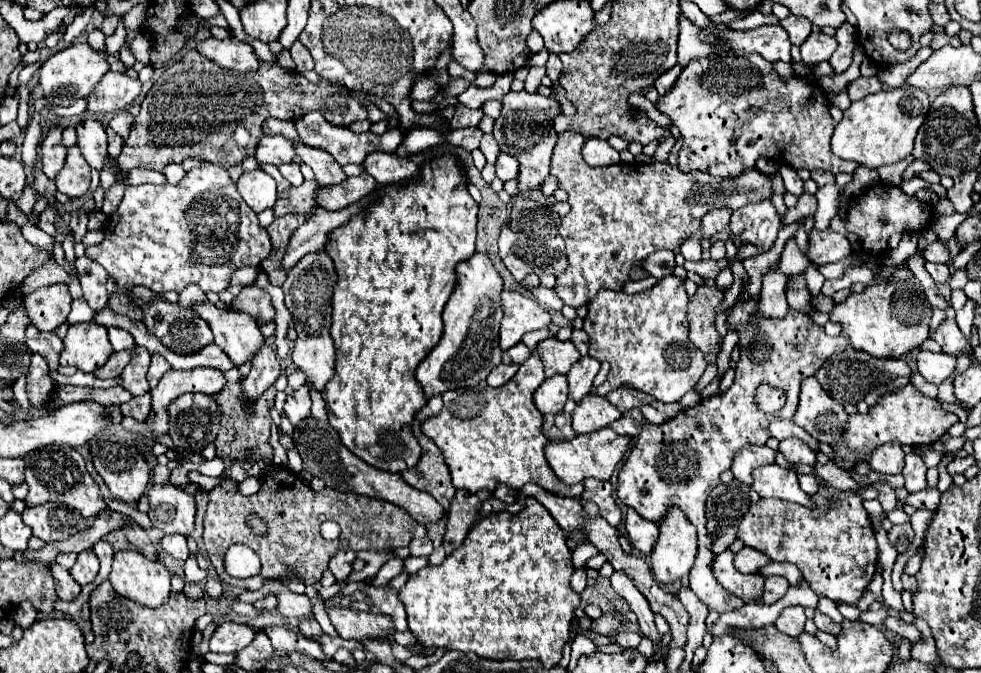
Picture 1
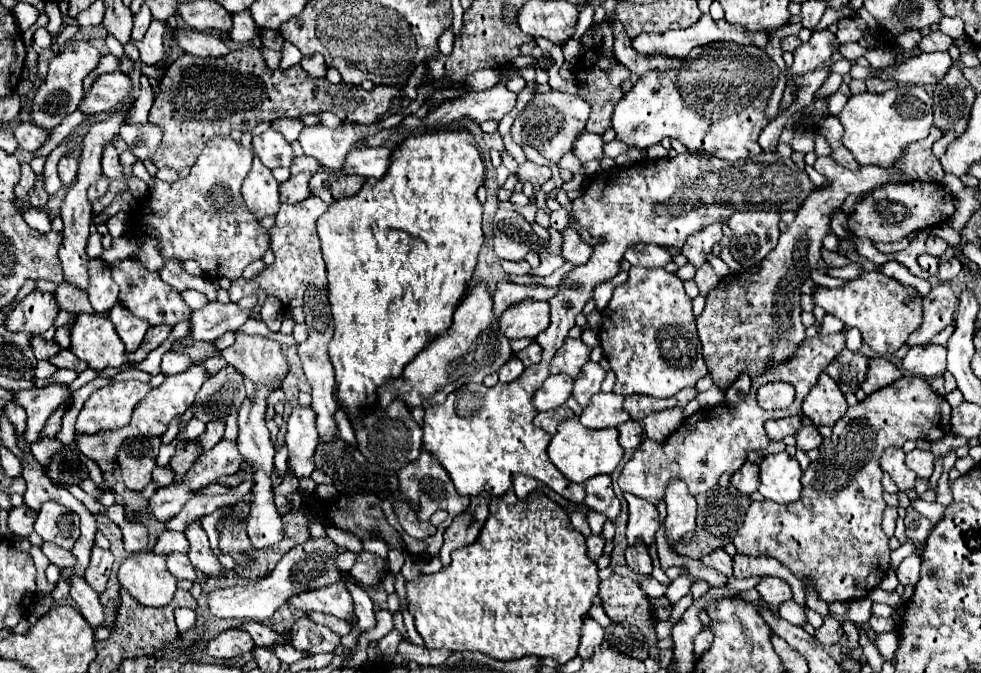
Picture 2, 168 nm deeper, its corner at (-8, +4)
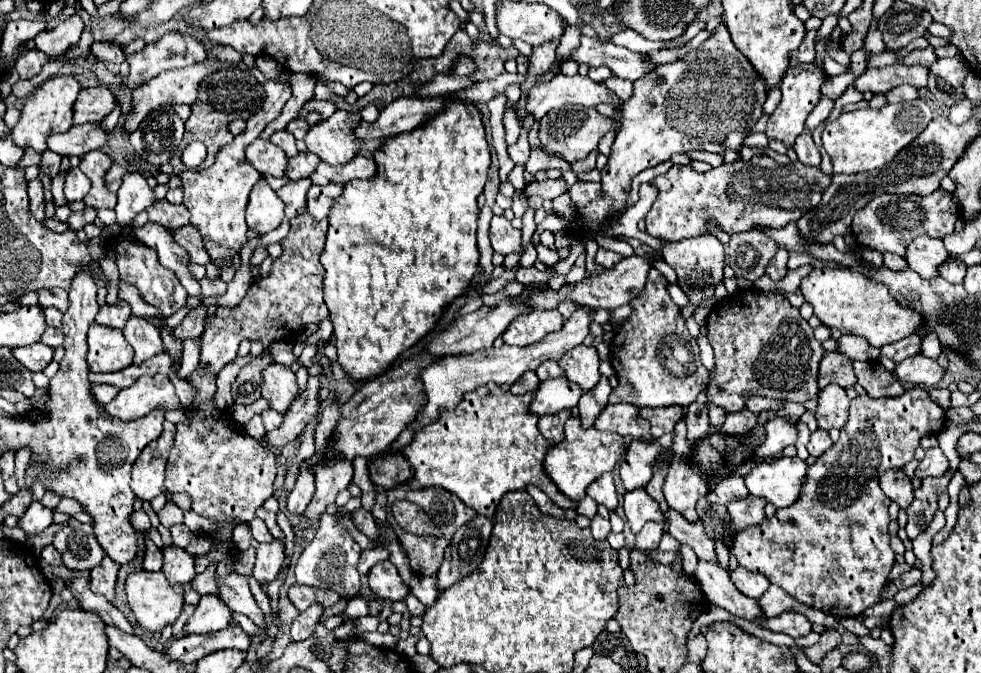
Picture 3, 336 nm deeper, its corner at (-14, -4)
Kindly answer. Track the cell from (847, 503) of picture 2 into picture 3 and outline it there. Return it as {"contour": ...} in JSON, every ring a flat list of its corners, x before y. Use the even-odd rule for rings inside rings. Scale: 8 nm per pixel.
{"contour":[[912,386,902,396,894,398,854,398,850,404,848,422,840,430,840,440,812,466,808,466,808,480,798,502,790,508,776,510,776,514,772,518,764,518,762,524,738,532,732,544,732,554,738,558,738,564,750,572,766,574,772,584,782,586,802,604,836,618,860,616,866,608,878,604,896,556,888,544,890,498,880,490,878,478,886,468,898,468,900,464,914,460,914,450,920,446,920,440,928,434,940,434,944,426,946,412,930,398,926,390,918,386]]}

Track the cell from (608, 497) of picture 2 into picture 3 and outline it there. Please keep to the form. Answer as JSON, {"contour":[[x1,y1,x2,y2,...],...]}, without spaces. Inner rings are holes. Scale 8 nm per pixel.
{"contour":[[606,472,606,476,600,476,600,480,594,480,594,484,590,484,588,488,588,496,594,498,598,504,606,506,608,510,616,510,618,496,616,496,616,488,612,482,612,474]]}

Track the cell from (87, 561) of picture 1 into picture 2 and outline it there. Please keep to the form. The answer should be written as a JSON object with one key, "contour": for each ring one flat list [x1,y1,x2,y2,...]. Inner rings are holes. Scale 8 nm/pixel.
{"contour":[[98,546,92,548,90,566,88,566,84,578,98,594,102,594,106,590,106,582,108,582,110,570,112,570,112,562,114,562,114,556,110,550,102,550]]}

